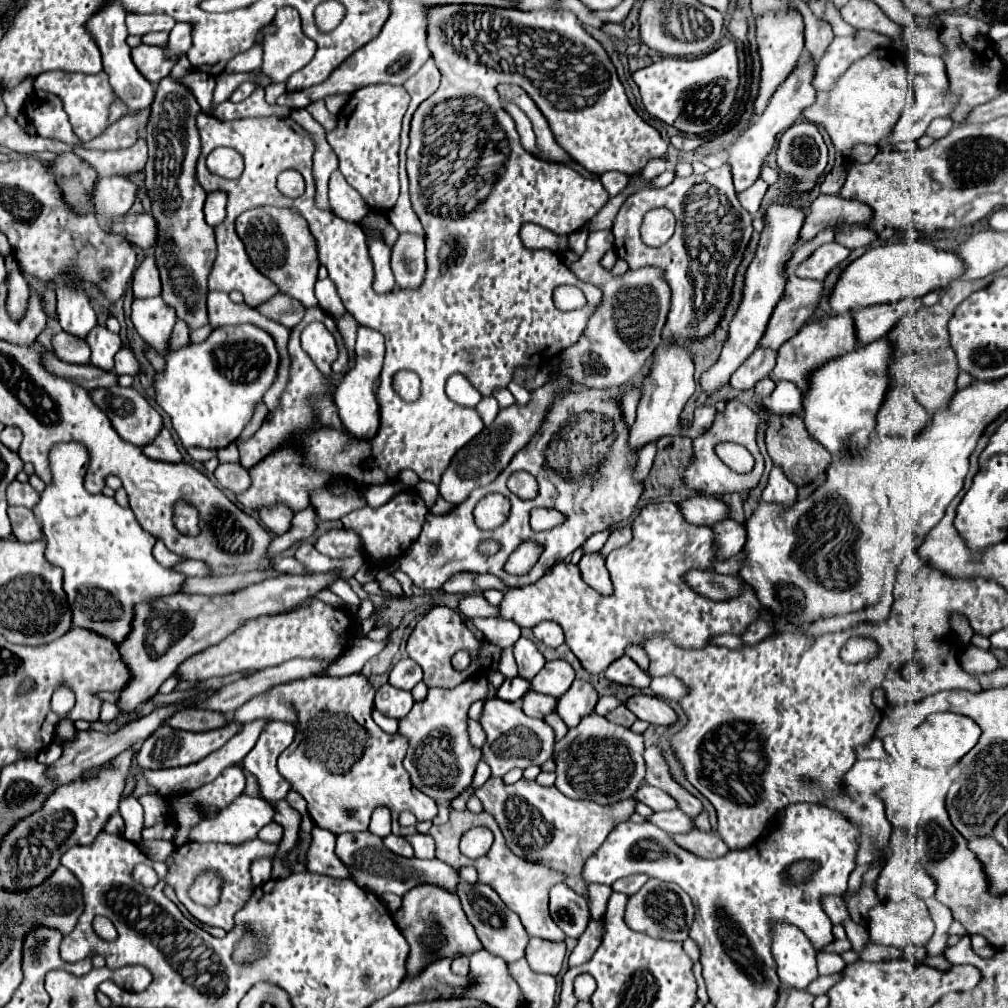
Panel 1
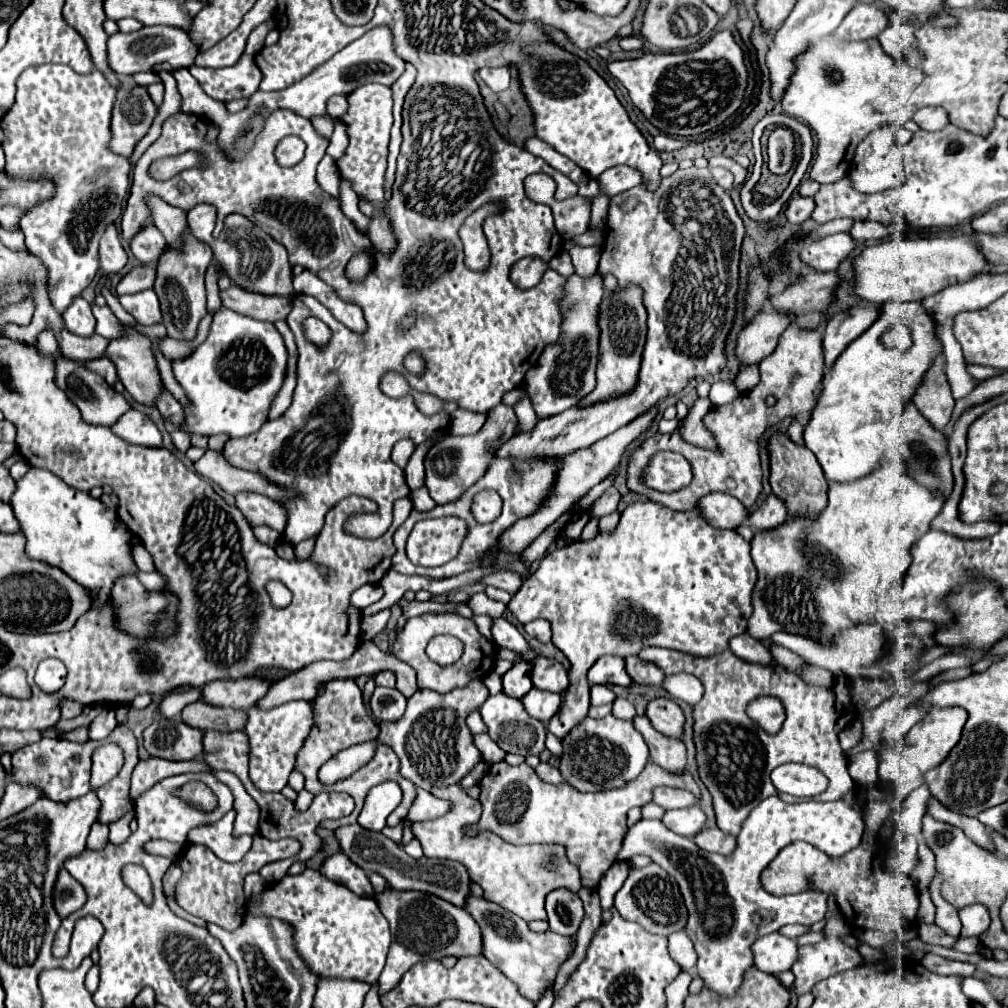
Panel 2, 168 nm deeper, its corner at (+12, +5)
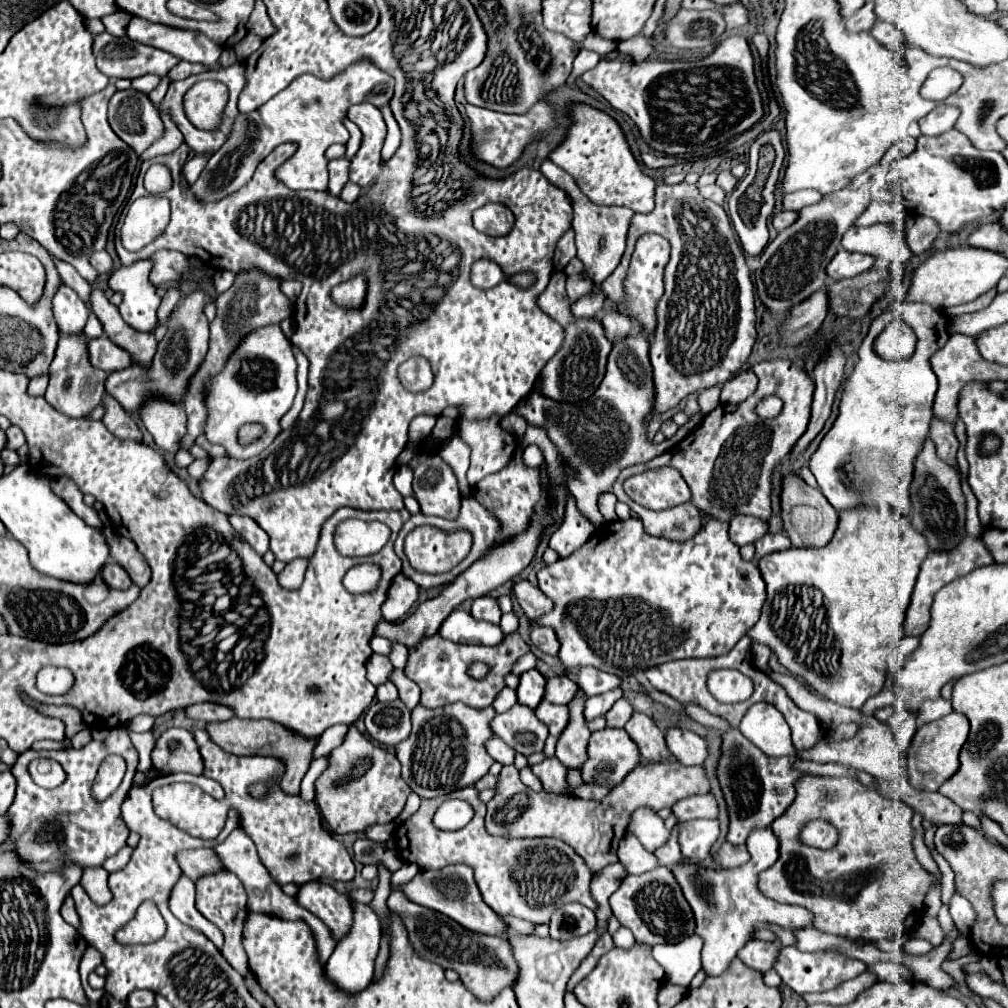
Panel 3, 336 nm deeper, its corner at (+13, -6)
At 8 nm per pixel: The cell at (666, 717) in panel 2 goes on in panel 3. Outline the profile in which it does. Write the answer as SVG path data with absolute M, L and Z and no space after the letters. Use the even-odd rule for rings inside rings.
M669 727L665 731L665 741L669 751L683 763L683 765L701 765L707 757L707 745L705 741L689 731L679 727Z

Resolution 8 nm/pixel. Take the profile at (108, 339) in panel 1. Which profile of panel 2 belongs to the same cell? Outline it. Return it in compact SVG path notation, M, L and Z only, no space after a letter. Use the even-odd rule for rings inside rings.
M76 296L76 300L70 304L70 308L66 308L62 318L64 318L66 328L72 334L78 334L78 336L92 336L94 334L96 320L90 312L90 304L82 296Z

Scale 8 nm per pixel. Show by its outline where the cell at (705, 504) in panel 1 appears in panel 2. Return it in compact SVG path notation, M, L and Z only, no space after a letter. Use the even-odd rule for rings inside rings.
M718 492L706 494L698 502L698 506L702 508L704 518L716 528L736 530L746 520L746 516L750 516L748 508L730 494L718 494Z

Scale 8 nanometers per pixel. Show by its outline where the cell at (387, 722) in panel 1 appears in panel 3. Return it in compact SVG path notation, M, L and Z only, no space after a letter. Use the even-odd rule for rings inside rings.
M373 655L367 663L367 679L373 685L381 685L389 679L389 673L394 667L389 663L389 659L385 655Z

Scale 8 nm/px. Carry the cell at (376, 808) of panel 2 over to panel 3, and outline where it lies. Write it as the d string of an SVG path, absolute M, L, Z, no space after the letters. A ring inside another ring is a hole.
M375 823L373 827L367 827L365 829L365 835L371 839L371 841L377 841L377 843L383 843L383 841L389 841L395 833L397 825L395 823L389 823L389 825L381 825L381 823Z

